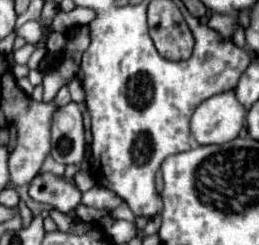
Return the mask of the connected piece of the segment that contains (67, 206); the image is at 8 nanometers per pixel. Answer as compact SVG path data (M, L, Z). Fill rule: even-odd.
M53 173L37 175L29 183L29 195L35 201L47 203L53 209L59 209L61 213L75 211L81 205L81 191L73 183Z

